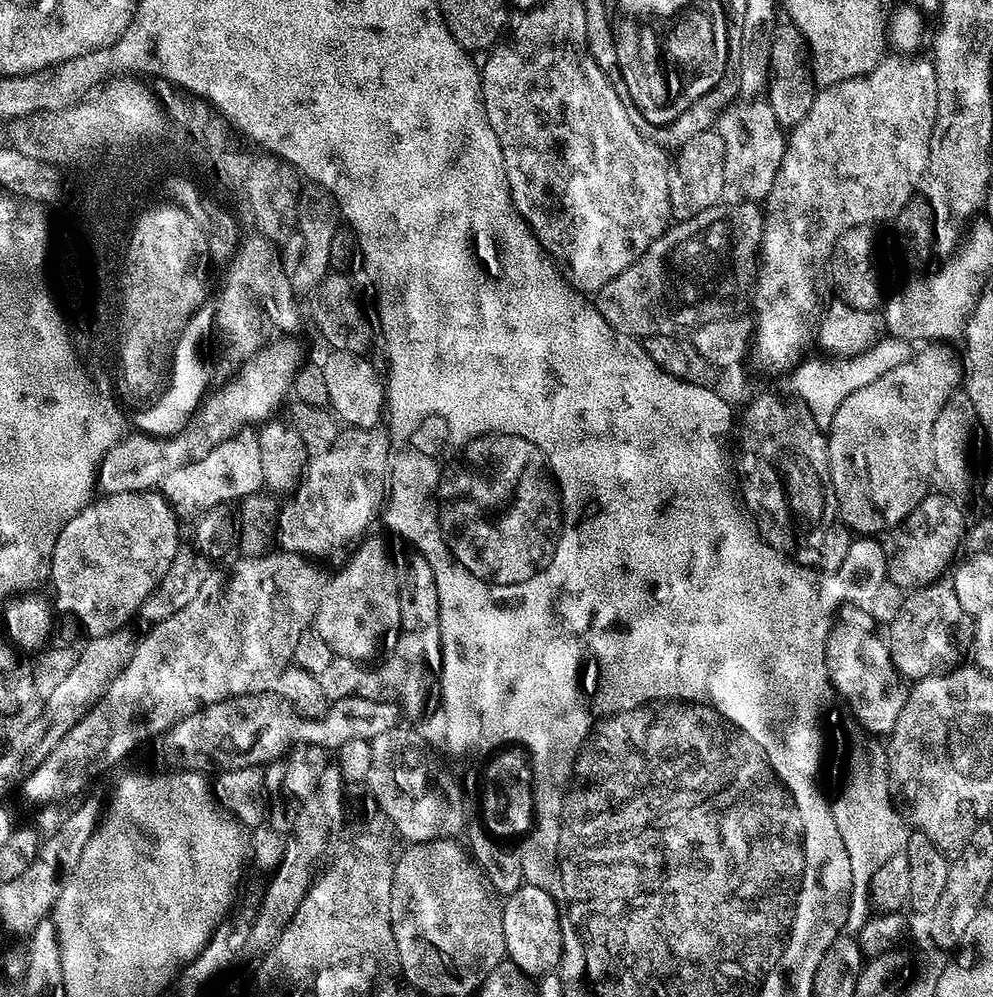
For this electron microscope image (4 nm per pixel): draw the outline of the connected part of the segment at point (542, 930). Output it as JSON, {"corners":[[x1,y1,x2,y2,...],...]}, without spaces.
{"corners":[[527,882,503,901,504,951,507,959,519,966,527,976,539,978,559,969,562,954,560,913,561,909,556,907,554,898,550,898,546,890]]}

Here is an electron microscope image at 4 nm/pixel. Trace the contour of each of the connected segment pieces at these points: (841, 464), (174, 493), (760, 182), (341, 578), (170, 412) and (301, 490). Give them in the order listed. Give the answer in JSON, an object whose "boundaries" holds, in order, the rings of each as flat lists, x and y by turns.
{"boundaries":[[[932,342,915,353,914,359,902,366,894,366,894,370,890,370,886,374,882,374,882,378,878,378,874,382,870,382,870,386,862,386,858,390,854,390,854,394,850,394,842,402,842,406,838,406,838,410,832,419,832,425,826,430,828,437,828,457,830,458,830,478,832,485,836,491,836,506,838,516,843,523,847,524,856,534,881,534,887,533,889,530,897,528,900,523,910,514,910,510,914,510,914,506,918,506,918,502,930,491,928,483,934,480,936,467,934,466,934,450,930,447,933,441,934,422,938,419,938,410,942,410,942,406,946,406,946,402,954,395,962,384,962,360,956,357,956,352,944,342]],[[251,427,241,428,226,442,214,446,210,454,201,460,192,460,178,470,170,470,166,478,158,485,161,496,167,500,169,507,177,517,199,517,210,506,218,506,227,502,239,502,245,496,259,493,264,488,264,480,260,477,260,455,258,454,258,438]],[[739,102,724,109,714,128,726,142,726,178,724,179,724,200,736,206,739,200,763,202,774,186,778,166,782,166,782,154,786,143,785,129,780,127,774,110,767,102]],[[371,536,355,545,356,553,345,562,344,569,325,583,314,621,314,631,333,654,357,662,370,659,379,650,384,635,400,628,396,565,390,552,388,556,387,546]],[[206,298,192,312,192,316,187,320,186,326,180,332,173,347,168,376,170,387,166,386,161,391,162,396,152,406,140,411,134,418,134,424,137,427,135,429,139,433,149,436,172,436,178,430,184,429,189,418,196,414,205,399,206,388,210,380,210,374,202,358,202,346,208,336,213,335,215,316,216,303,210,298]],[[358,427,346,431,341,431,325,452,309,459,307,473,291,497,292,504,279,509,278,544,283,551,320,558,316,556,359,541,369,531,372,519,381,515,389,487,387,447,372,448,371,431]]]}

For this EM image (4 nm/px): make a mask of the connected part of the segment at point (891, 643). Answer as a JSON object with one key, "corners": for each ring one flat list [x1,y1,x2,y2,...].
{"corners":[[937,582,924,588,909,591,900,609,888,624,886,643,888,653,905,681,925,680,927,676,940,676,961,667,963,656,969,655,972,646,973,617,962,610,958,594,951,583]]}

